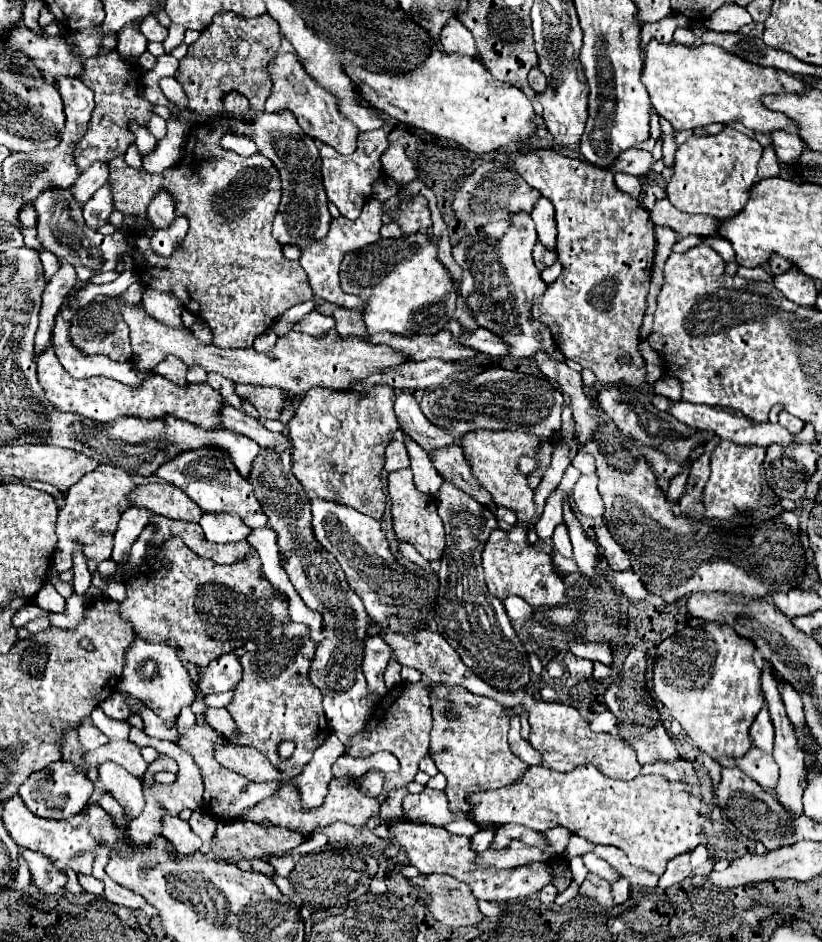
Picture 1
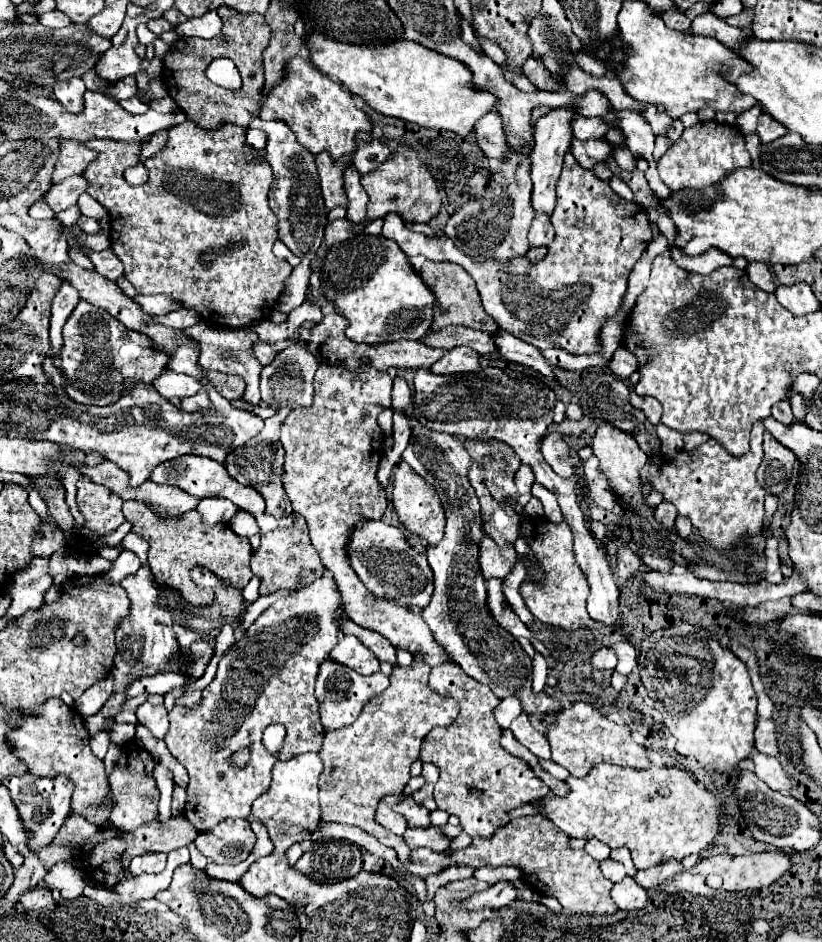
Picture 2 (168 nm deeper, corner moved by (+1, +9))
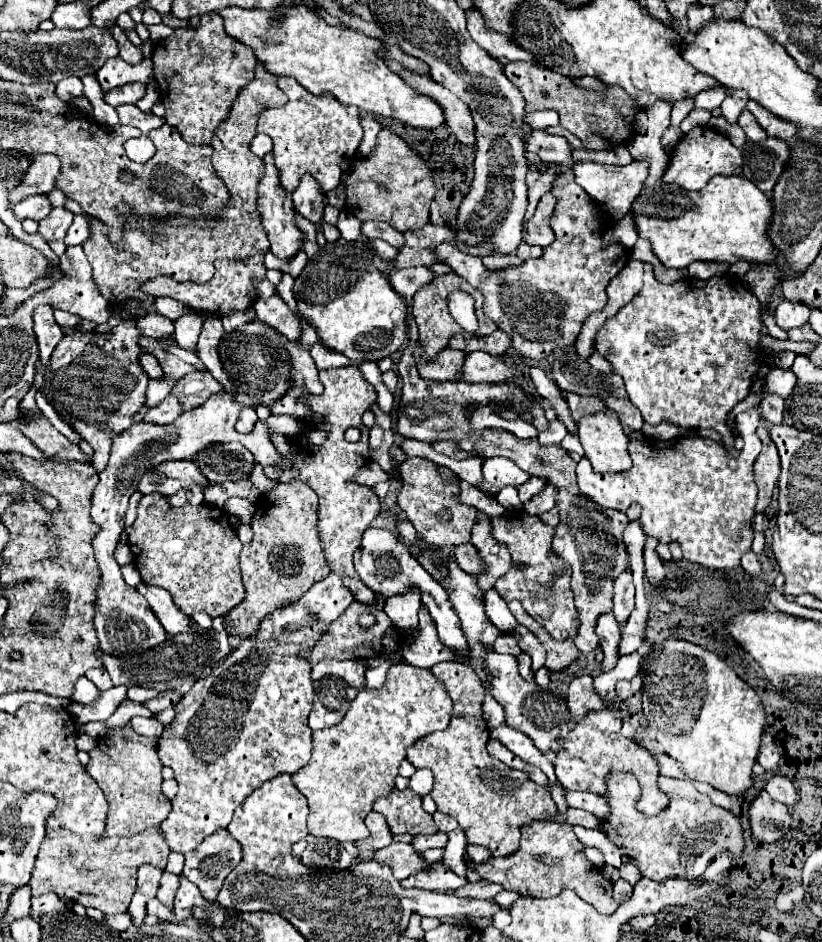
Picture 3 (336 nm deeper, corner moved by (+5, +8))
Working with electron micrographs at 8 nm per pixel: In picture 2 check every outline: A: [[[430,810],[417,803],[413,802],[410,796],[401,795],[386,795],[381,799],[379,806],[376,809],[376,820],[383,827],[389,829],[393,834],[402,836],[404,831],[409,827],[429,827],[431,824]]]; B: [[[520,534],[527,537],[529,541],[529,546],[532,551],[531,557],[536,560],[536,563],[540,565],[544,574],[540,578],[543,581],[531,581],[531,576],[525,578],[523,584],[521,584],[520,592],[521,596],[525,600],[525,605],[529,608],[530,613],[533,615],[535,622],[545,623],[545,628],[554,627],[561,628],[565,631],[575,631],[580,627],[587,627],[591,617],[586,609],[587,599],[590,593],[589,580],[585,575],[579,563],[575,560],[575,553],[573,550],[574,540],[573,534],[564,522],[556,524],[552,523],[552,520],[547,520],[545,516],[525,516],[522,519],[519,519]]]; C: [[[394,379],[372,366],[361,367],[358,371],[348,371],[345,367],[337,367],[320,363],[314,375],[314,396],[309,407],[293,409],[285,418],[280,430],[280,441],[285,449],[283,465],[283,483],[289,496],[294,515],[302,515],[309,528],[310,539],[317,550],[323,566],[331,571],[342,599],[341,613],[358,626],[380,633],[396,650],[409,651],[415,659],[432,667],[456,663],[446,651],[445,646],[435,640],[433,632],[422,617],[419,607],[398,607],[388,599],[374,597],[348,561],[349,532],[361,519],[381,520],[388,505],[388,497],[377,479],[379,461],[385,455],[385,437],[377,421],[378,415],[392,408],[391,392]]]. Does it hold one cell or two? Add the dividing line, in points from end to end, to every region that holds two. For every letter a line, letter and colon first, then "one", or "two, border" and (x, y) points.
A: two, border (404, 796), (392, 808), (406, 820), (408, 825)
B: one
C: one

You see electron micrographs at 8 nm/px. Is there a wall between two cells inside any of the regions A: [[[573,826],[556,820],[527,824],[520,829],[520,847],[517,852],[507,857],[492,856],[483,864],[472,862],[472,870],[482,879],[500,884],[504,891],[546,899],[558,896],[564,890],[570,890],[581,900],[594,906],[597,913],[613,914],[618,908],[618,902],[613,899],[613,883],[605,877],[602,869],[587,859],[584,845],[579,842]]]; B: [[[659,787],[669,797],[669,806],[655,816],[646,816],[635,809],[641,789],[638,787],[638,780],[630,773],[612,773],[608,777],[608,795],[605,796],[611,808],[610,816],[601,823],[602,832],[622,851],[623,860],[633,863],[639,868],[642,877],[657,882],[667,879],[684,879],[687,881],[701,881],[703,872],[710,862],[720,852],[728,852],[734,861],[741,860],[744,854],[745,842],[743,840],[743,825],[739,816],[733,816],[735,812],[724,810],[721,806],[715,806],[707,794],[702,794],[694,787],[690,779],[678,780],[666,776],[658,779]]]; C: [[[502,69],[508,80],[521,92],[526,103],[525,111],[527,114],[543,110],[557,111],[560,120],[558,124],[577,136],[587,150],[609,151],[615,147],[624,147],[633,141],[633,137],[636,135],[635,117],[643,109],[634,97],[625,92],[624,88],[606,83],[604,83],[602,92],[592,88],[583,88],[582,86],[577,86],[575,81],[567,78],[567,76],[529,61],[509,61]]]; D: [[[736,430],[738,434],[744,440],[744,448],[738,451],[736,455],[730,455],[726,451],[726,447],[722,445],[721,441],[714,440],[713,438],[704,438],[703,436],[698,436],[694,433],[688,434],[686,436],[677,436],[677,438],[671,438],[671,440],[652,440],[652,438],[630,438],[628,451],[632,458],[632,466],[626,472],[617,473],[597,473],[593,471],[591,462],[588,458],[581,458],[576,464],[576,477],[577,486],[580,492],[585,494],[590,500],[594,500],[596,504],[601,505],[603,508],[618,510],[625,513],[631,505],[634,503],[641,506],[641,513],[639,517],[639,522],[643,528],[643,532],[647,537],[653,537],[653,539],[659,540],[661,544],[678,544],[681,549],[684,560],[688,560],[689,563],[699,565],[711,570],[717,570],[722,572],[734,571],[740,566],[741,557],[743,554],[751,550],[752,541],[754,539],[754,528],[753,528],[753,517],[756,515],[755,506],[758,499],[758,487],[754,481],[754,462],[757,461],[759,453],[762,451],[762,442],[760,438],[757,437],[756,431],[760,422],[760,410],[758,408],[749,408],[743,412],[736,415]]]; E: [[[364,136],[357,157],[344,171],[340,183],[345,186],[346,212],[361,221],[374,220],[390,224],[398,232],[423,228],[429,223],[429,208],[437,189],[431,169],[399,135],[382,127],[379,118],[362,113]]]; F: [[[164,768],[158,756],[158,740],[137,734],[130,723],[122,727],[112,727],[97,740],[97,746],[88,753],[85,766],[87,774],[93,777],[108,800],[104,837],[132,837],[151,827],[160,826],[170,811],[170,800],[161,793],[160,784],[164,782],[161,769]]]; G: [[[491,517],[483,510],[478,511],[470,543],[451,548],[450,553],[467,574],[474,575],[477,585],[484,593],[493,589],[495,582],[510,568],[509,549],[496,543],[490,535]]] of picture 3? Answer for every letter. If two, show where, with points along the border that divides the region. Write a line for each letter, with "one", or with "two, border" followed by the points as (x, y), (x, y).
A: one
B: one
C: one
D: one
E: two, border (381, 126), (373, 146), (365, 155), (357, 155)
F: one
G: two, border (469, 543), (474, 547), (482, 565), (482, 570), (474, 575)

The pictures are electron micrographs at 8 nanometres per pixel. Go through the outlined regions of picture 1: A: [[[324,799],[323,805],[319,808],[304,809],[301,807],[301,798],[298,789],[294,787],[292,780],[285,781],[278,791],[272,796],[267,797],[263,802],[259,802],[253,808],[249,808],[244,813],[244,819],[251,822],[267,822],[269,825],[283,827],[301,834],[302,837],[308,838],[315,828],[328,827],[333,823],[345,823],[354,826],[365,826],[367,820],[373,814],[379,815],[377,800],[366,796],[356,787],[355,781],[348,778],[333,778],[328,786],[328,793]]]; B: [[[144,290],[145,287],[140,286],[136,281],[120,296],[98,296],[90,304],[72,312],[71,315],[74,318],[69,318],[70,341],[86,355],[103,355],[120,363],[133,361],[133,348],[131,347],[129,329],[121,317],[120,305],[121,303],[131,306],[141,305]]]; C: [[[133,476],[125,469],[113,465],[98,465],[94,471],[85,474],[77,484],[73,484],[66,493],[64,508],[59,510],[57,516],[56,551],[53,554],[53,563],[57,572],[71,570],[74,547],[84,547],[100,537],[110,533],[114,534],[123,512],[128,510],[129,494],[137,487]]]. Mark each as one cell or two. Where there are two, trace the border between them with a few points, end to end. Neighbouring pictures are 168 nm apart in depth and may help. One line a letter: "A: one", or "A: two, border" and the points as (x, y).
A: one
B: one
C: one

